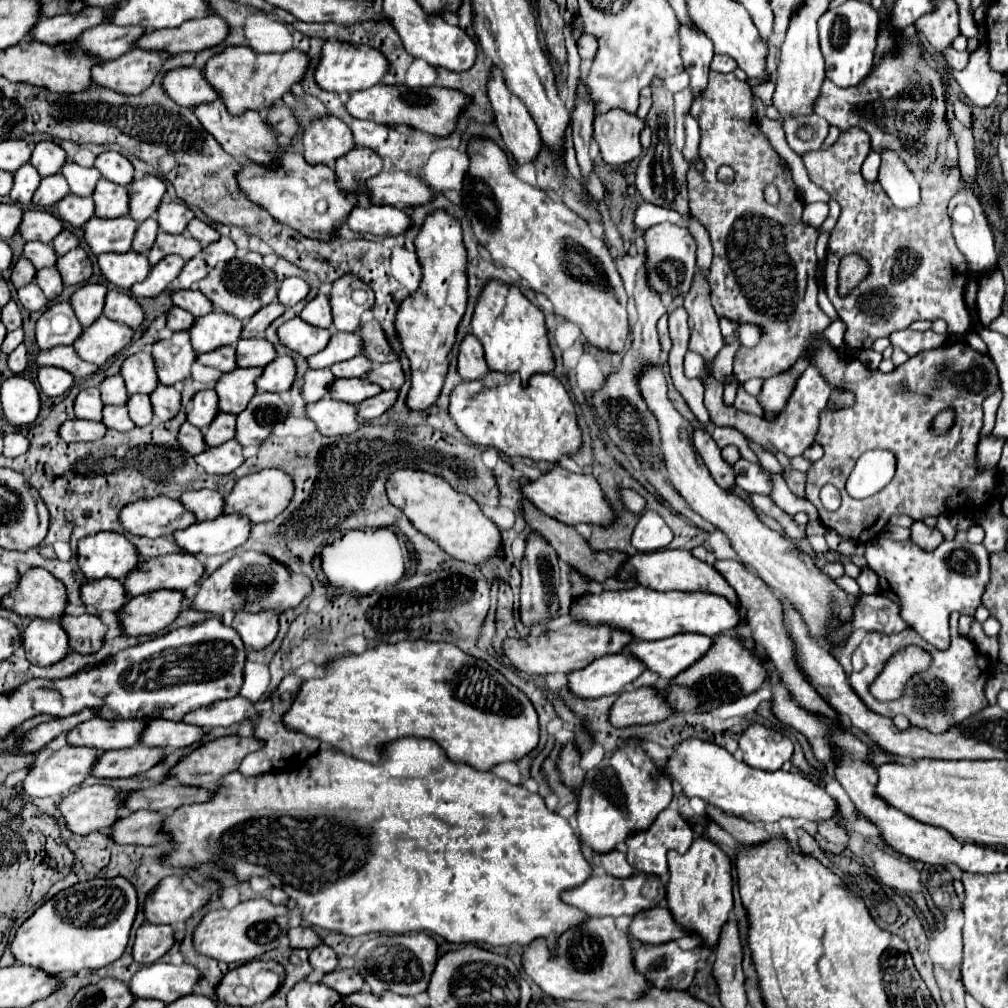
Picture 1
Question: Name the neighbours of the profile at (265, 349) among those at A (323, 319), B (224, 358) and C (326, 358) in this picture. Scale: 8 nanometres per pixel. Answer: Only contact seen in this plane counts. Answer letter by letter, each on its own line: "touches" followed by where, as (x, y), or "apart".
A: apart
B: touches (235, 356)
C: apart

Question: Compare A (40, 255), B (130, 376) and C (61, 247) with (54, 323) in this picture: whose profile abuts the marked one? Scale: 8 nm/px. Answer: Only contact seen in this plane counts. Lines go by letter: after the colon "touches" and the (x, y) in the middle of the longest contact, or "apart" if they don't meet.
A: apart
B: apart
C: apart

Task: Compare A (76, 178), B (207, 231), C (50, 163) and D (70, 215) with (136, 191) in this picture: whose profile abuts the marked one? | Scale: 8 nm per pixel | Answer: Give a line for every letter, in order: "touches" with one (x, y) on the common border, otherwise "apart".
A: apart
B: apart
C: apart
D: apart

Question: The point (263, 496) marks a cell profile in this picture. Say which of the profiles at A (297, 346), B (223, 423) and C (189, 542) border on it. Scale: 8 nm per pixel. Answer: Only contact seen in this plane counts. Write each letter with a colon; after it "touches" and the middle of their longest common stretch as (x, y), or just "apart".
A: apart
B: apart
C: touches (239, 515)

